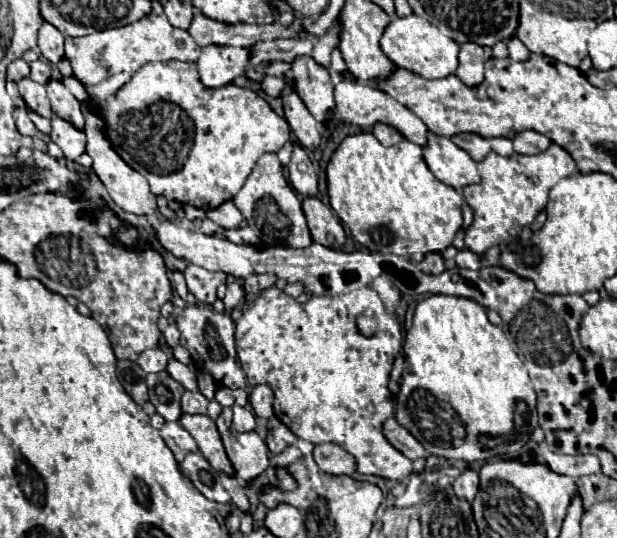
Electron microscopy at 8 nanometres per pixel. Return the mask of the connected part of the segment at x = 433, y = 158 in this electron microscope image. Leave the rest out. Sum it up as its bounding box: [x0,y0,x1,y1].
[424,134,482,190]

